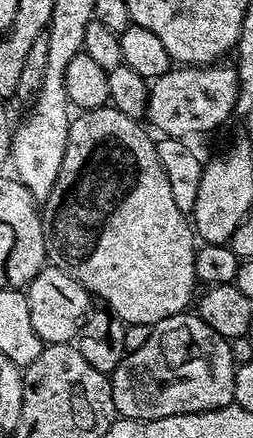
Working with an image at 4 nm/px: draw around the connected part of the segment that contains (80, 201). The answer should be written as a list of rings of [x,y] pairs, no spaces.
[[[109,104],[101,106],[98,110],[81,111],[70,123],[68,144],[64,148],[64,164],[60,164],[60,176],[56,176],[56,188],[52,188],[52,192],[46,197],[40,213],[49,265],[68,272],[68,276],[76,279],[95,299],[103,298],[107,302],[103,303],[108,307],[110,313],[121,318],[123,322],[127,324],[148,324],[153,327],[155,322],[164,320],[173,314],[183,313],[189,307],[186,305],[189,304],[190,297],[192,297],[191,302],[195,297],[196,234],[188,221],[187,215],[182,214],[180,208],[176,208],[176,200],[172,196],[172,187],[168,184],[168,176],[164,176],[164,168],[158,159],[155,139],[153,137],[150,139],[138,125],[139,123],[135,119],[124,116],[124,112],[115,110]]]

